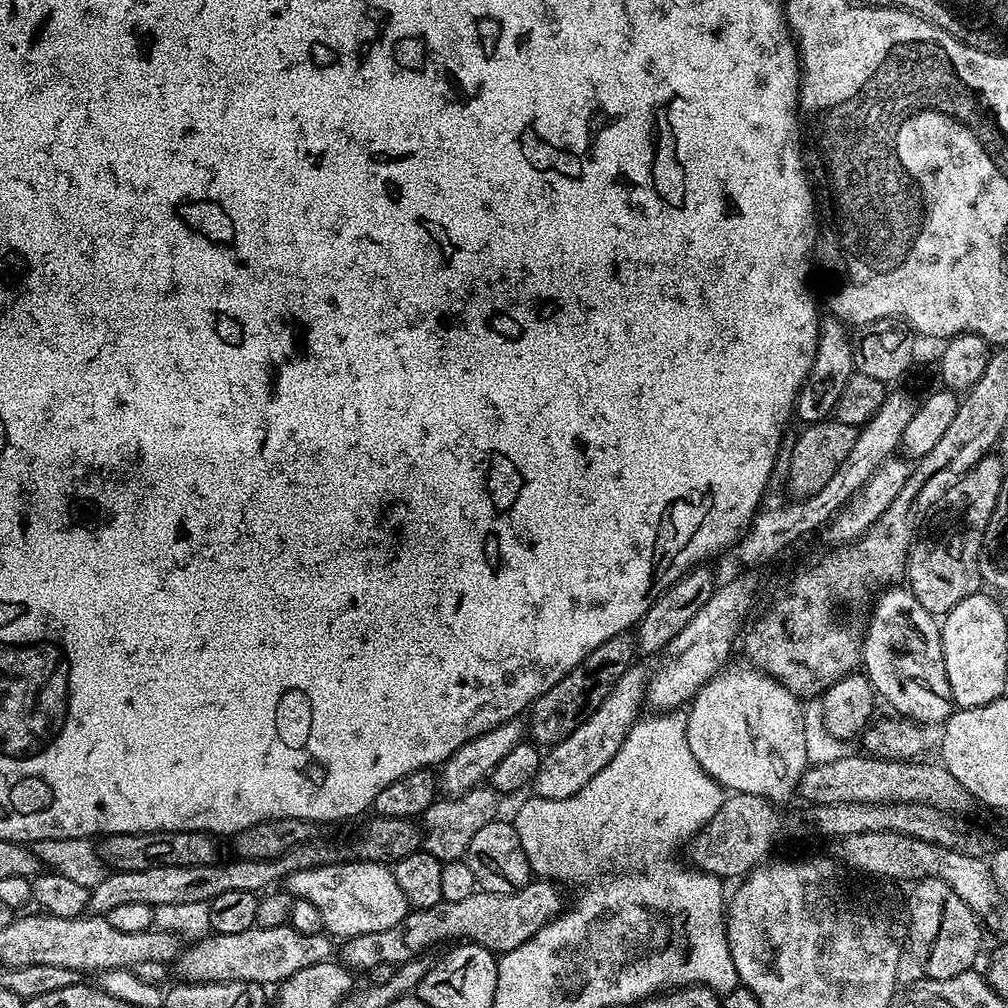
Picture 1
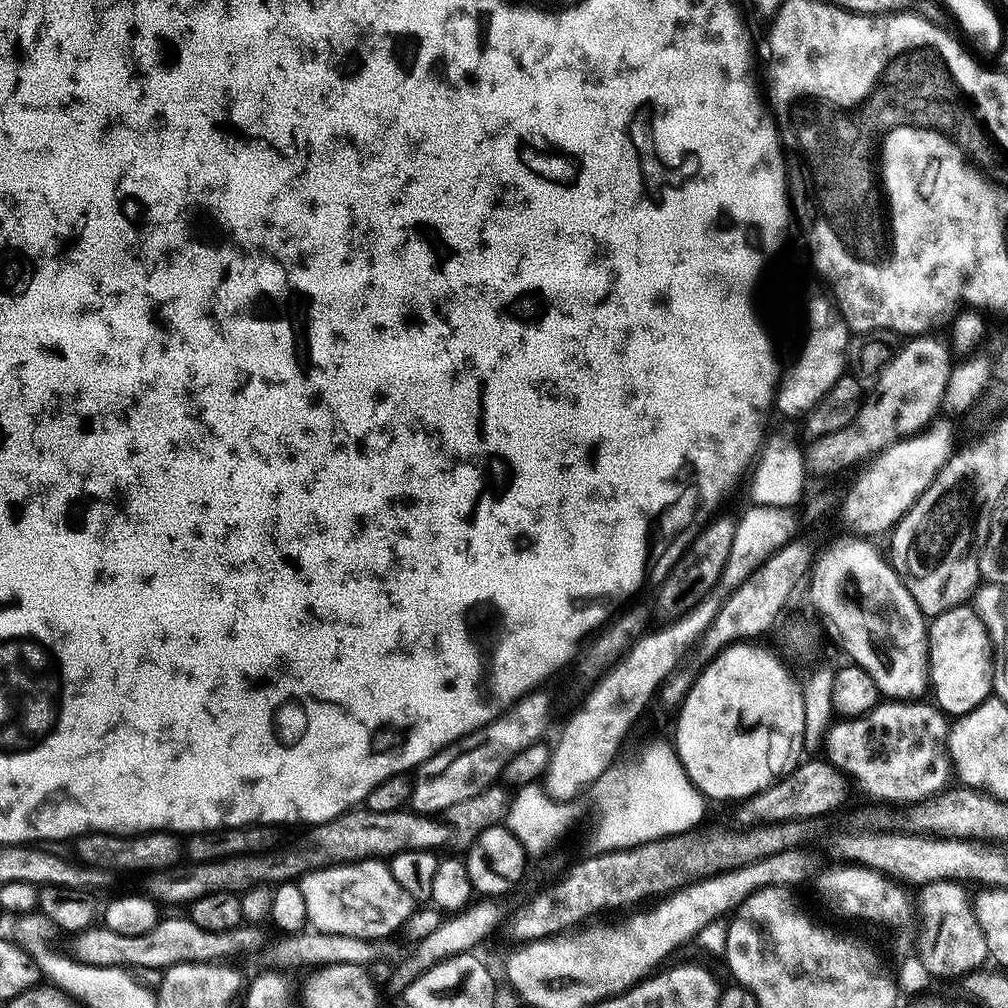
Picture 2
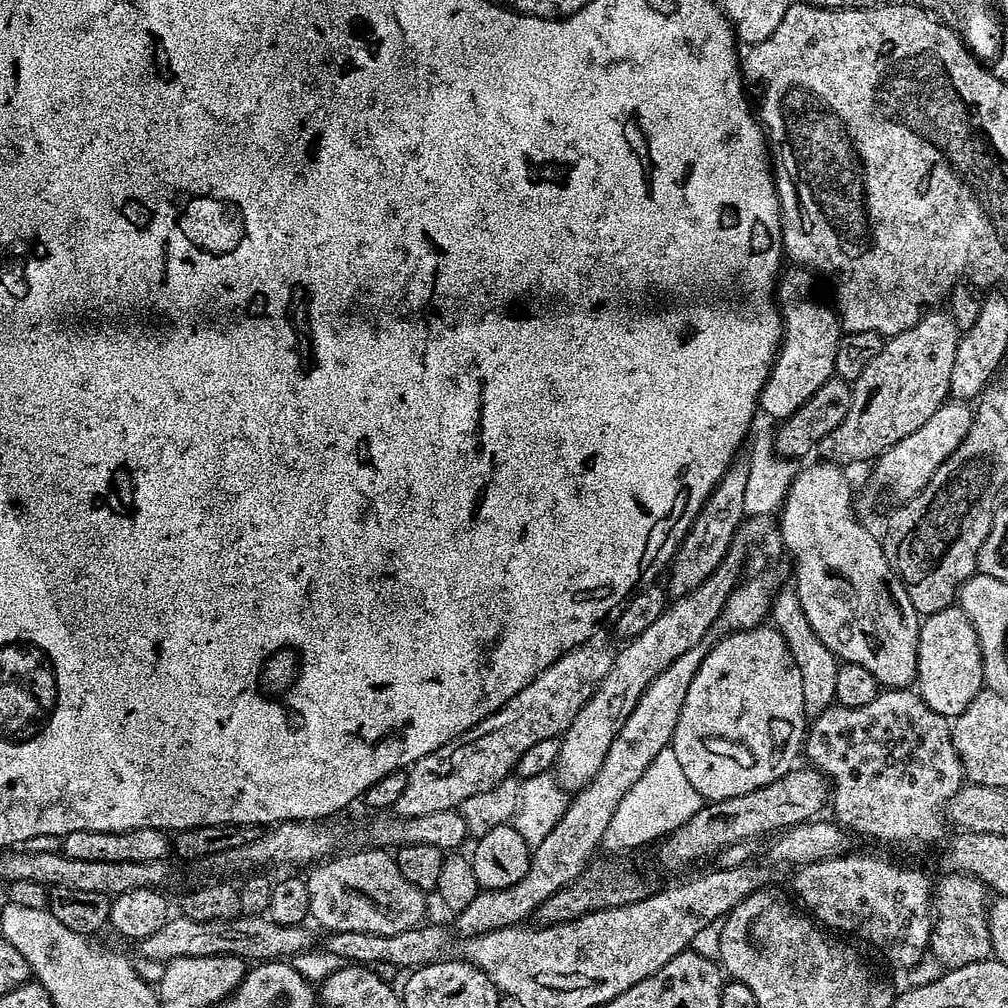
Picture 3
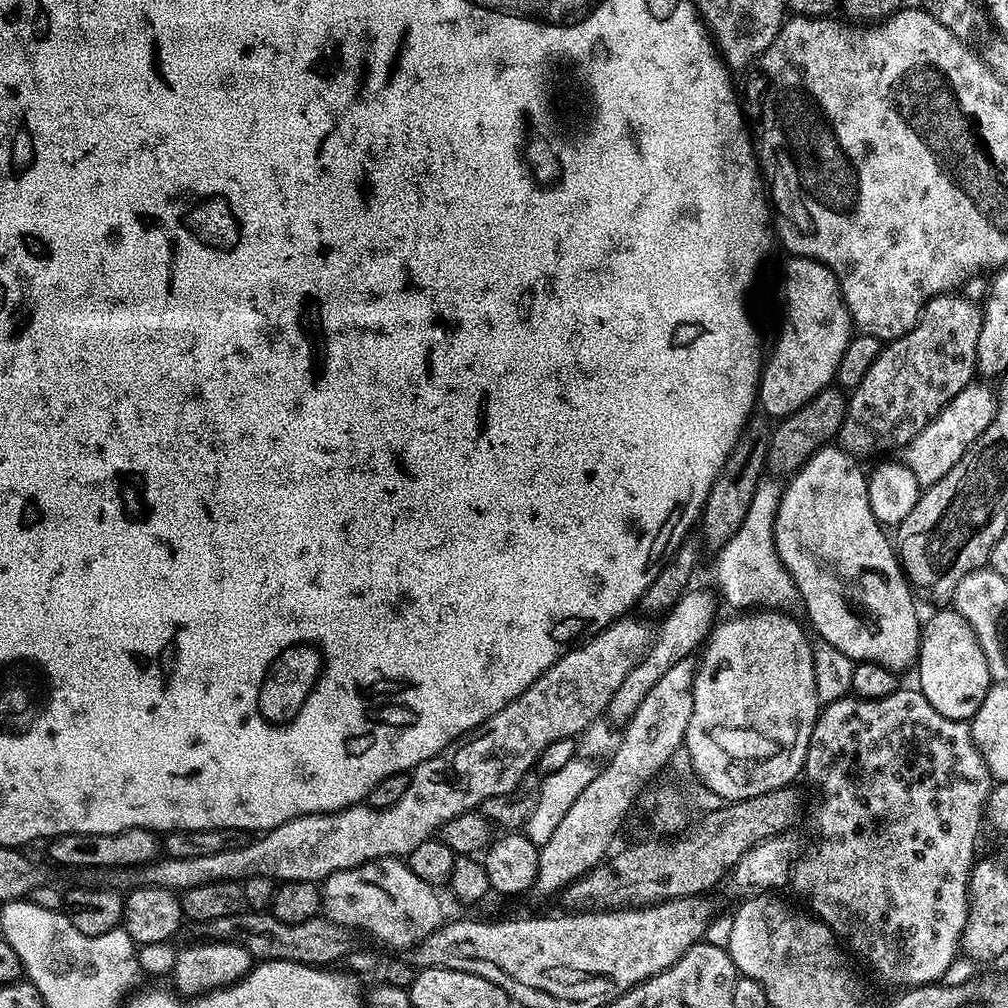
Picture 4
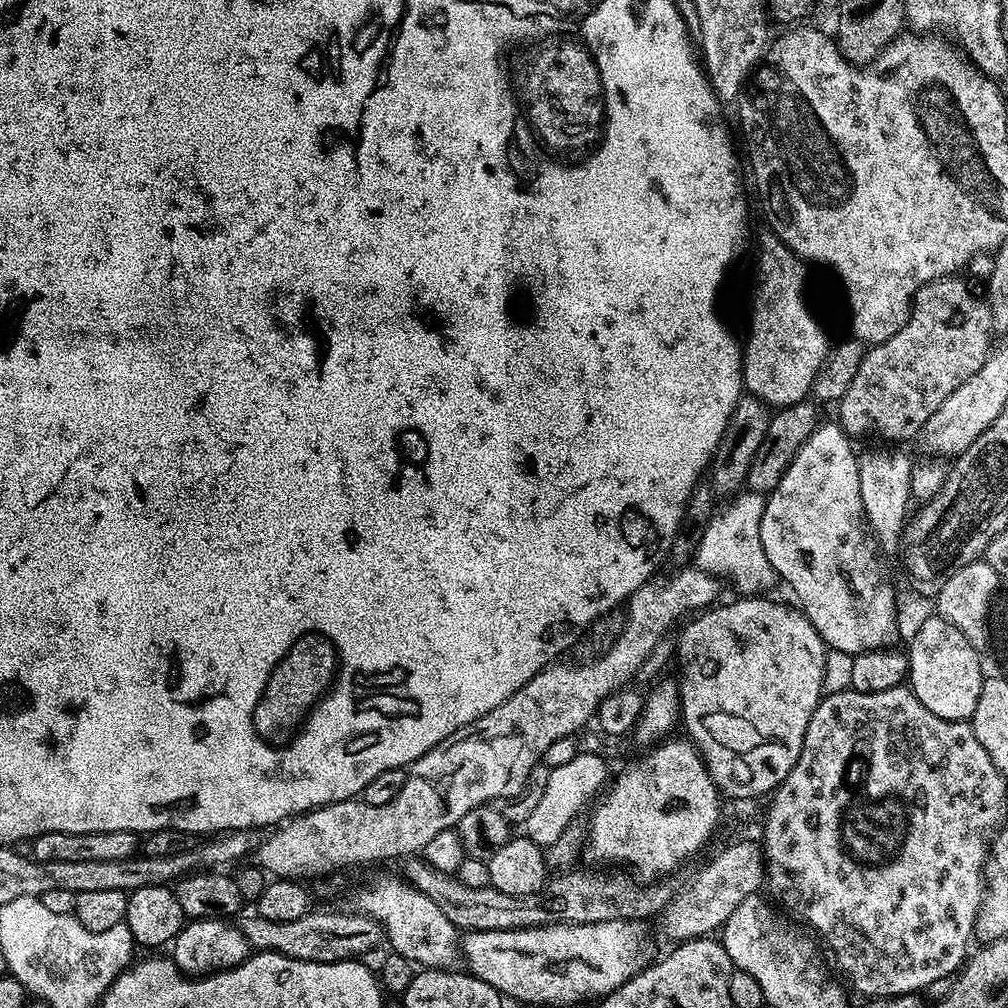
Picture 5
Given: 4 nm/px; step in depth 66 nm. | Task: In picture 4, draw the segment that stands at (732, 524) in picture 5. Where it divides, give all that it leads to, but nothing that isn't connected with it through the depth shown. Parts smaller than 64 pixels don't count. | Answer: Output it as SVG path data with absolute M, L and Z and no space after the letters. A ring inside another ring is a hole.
M766 478L757 481L756 488L747 504L739 526L733 529L721 548L714 576L721 596L734 610L750 610L764 607L768 610L782 610L796 604L799 592L791 574L777 556L773 542L773 519L780 504L781 489L775 481Z

